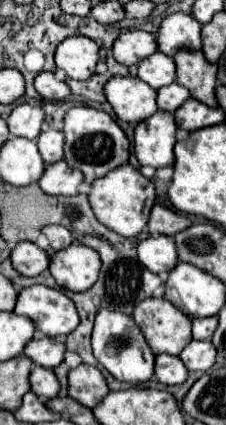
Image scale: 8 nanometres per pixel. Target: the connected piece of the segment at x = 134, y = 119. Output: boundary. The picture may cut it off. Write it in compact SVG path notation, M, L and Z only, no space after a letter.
M112 77L104 85L104 95L116 117L126 123L140 123L158 111L156 91L138 77Z

